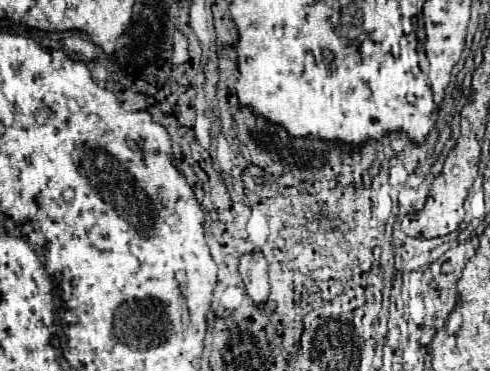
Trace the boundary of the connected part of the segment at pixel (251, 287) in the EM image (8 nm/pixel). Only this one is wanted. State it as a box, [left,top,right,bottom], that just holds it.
[239,251,269,303]

